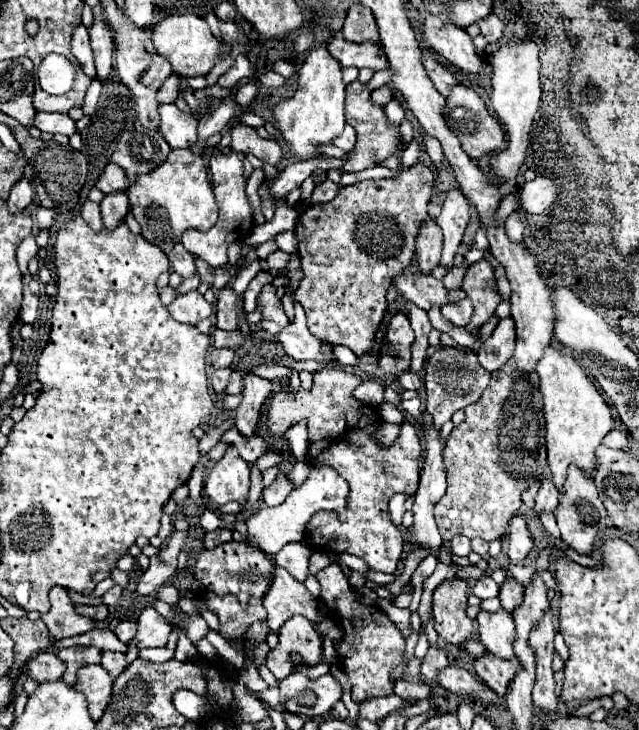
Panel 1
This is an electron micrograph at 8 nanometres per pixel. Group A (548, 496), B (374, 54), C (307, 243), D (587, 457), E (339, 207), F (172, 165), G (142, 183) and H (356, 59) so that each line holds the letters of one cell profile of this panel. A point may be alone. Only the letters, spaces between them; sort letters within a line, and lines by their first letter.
A
B H
C E
D
F G

